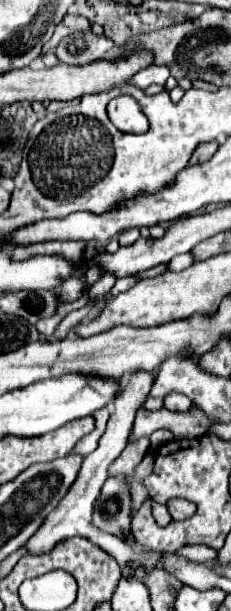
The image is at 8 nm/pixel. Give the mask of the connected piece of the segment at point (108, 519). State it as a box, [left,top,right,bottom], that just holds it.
[92,476,132,542]

